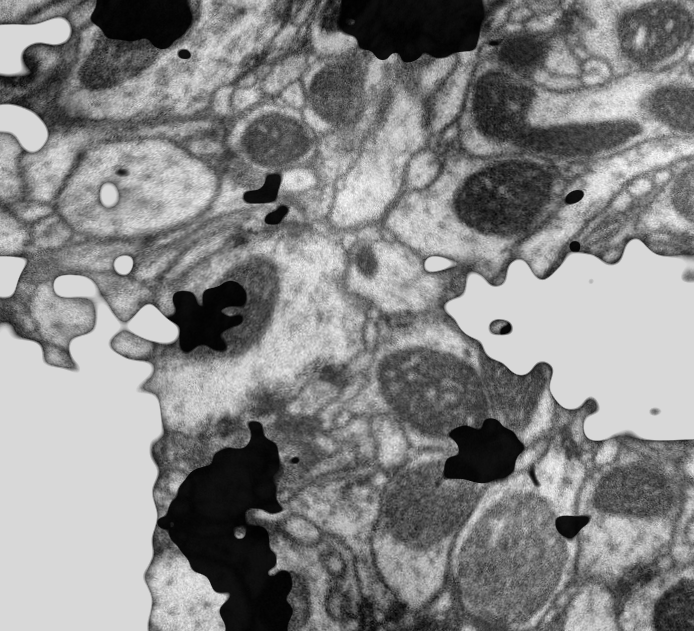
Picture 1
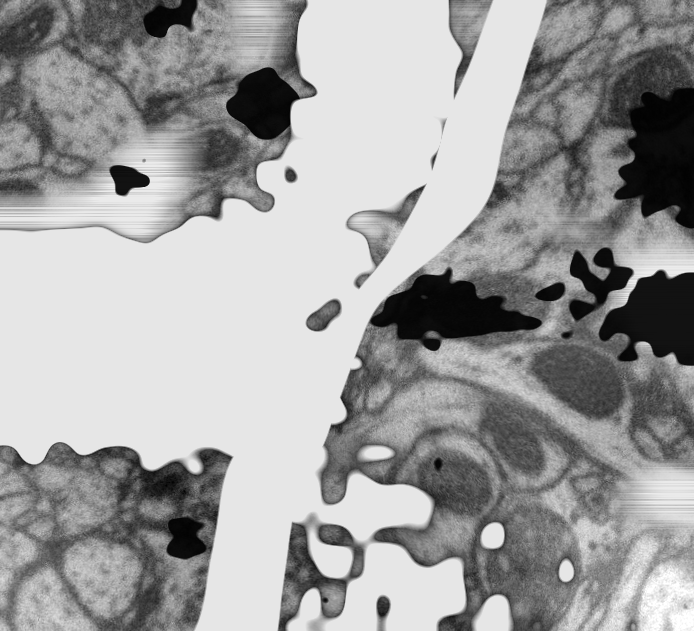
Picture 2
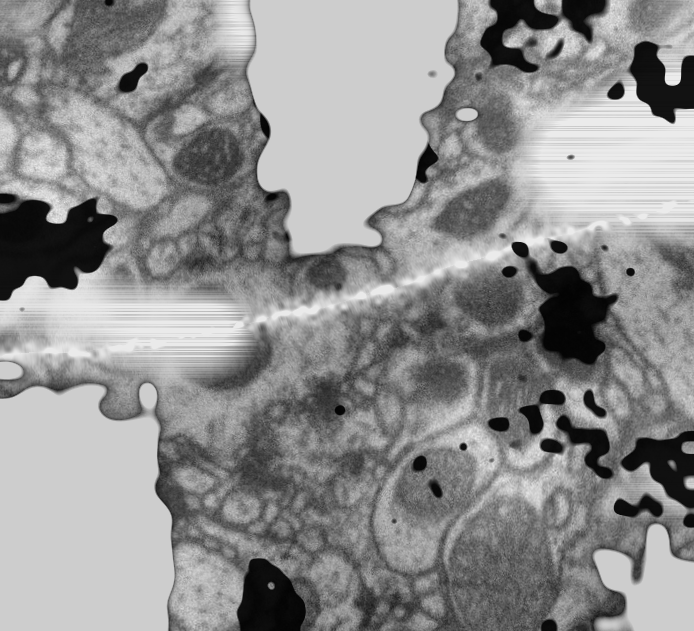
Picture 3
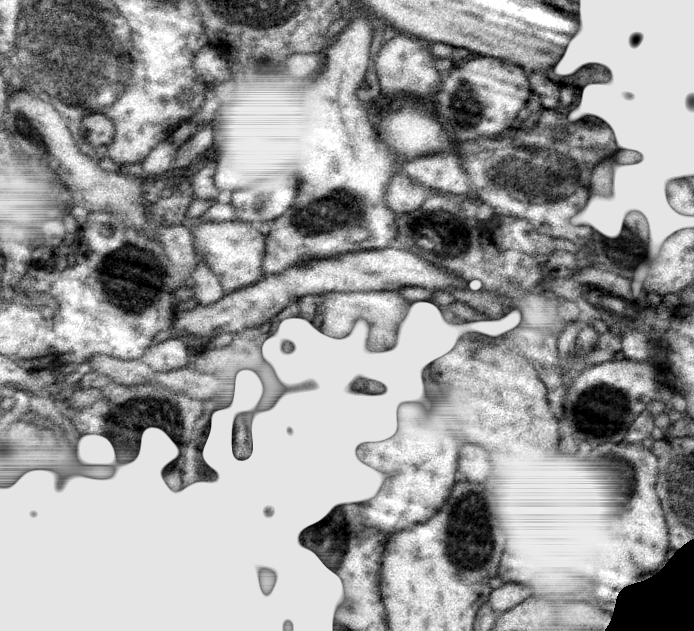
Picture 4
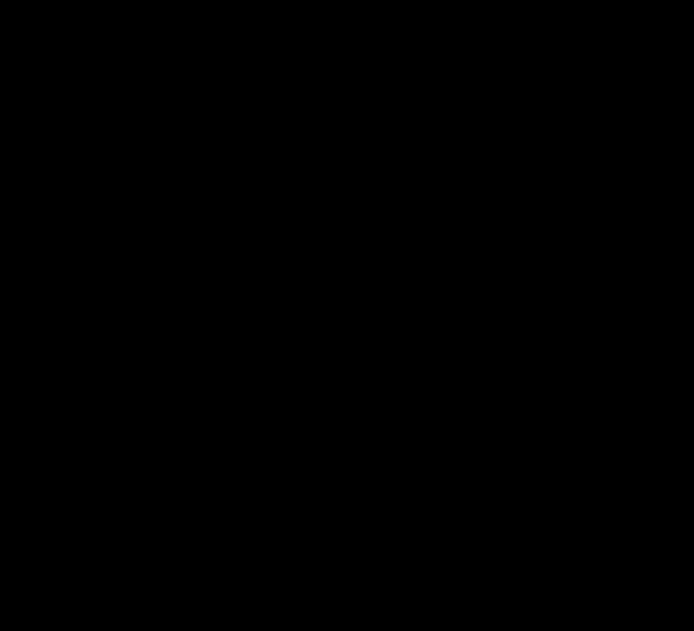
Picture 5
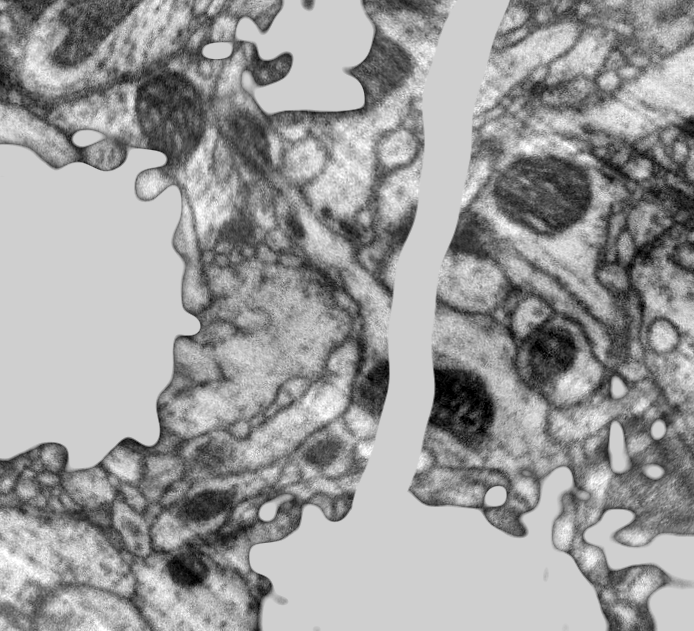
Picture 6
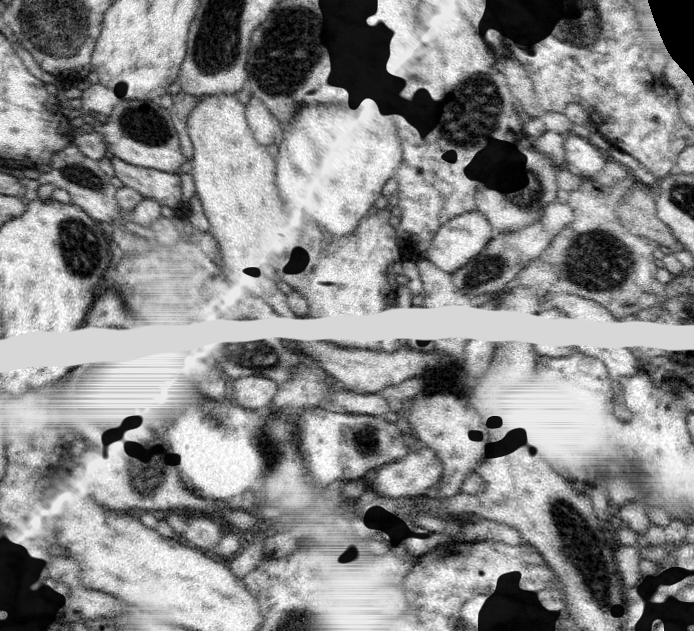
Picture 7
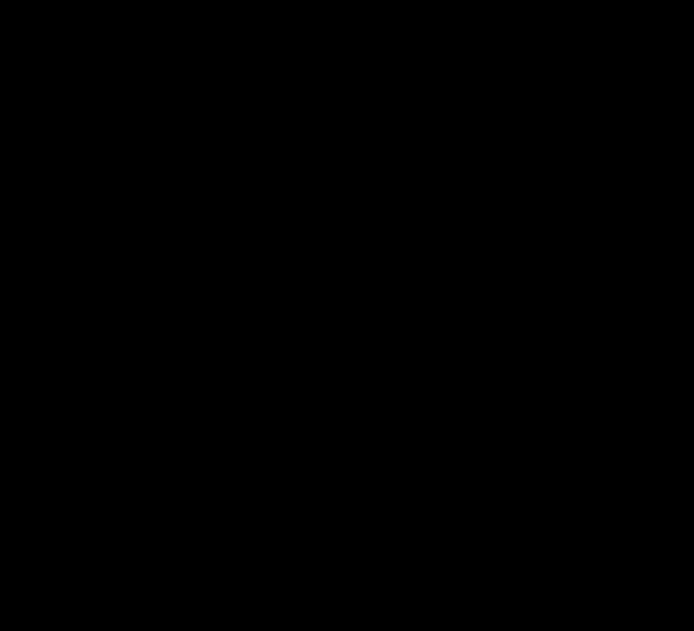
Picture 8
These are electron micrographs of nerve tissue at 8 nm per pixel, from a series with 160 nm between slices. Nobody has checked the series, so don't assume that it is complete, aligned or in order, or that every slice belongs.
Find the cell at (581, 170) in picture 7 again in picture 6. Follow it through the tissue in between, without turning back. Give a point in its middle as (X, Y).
(225, 32)

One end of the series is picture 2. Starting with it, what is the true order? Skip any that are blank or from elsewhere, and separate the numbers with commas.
2, 3, 1, 6, 4, 7

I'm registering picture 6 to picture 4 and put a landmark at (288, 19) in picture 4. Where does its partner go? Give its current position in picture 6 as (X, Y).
(617, 480)

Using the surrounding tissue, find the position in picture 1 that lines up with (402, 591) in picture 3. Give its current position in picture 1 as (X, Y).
(397, 609)

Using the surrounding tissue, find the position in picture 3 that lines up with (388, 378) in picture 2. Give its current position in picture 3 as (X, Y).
(399, 369)

